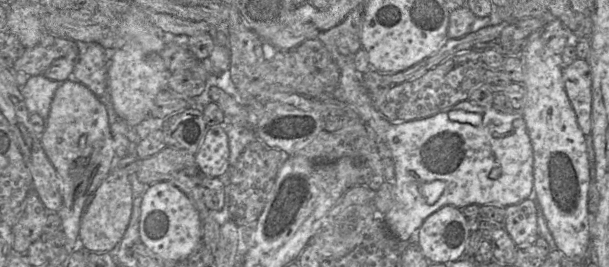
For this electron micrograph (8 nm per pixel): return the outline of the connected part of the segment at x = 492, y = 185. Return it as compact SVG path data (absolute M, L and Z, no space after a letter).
M339 55L338 85L332 97L352 107L393 159L395 166L395 202L382 216L390 235L399 242L414 242L425 219L441 207L451 205L459 209L477 204L507 207L534 195L534 157L532 143L521 112L507 114L492 107L479 106L470 100L460 101L435 115L403 122L392 122L376 108L367 88L356 70L353 55Z

